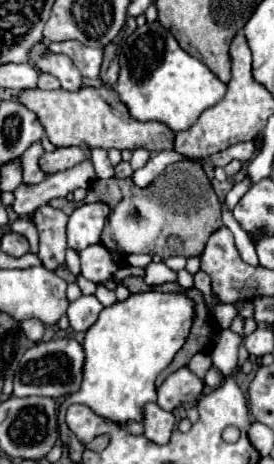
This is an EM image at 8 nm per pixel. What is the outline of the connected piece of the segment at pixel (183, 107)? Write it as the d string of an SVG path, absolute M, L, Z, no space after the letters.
M159 22L137 28L125 40L121 54L119 54L119 66L121 66L121 70L119 70L119 80L117 80L115 90L121 98L121 102L129 108L129 114L135 120L163 122L173 132L189 130L197 122L201 112L215 106L225 96L225 90L227 90L227 86L223 82L219 82L217 76L203 62L199 62L197 58L193 58L185 50L181 50L177 40L171 36L171 32L167 28L163 28Z

